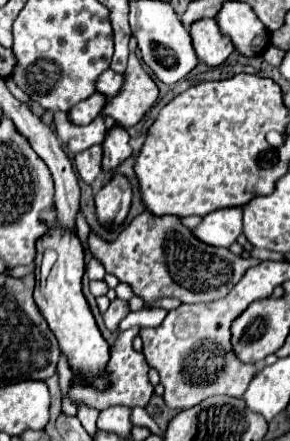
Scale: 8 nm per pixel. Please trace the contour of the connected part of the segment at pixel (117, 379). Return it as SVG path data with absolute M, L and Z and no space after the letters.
M137 327L123 331L123 333L117 337L115 345L111 347L111 359L109 359L109 365L107 365L107 367L109 367L109 373L111 373L111 387L109 387L109 391L97 393L95 389L87 387L85 383L81 383L81 381L73 375L73 391L71 391L73 403L83 401L83 403L87 403L87 405L91 405L91 407L95 407L95 409L99 409L99 411L101 411L101 409L107 409L107 407L113 407L113 405L127 405L127 407L137 407L137 405L139 405L139 407L145 407L145 405L147 405L147 401L149 401L149 397L151 397L151 393L153 393L153 385L149 383L149 377L147 377L149 365L145 363L145 355L133 349L133 337L135 337L137 333L139 333Z

